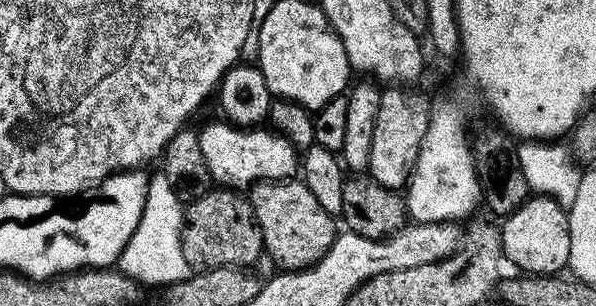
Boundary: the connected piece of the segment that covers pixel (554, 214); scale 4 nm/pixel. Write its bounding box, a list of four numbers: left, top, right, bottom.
[500,194,570,275]

